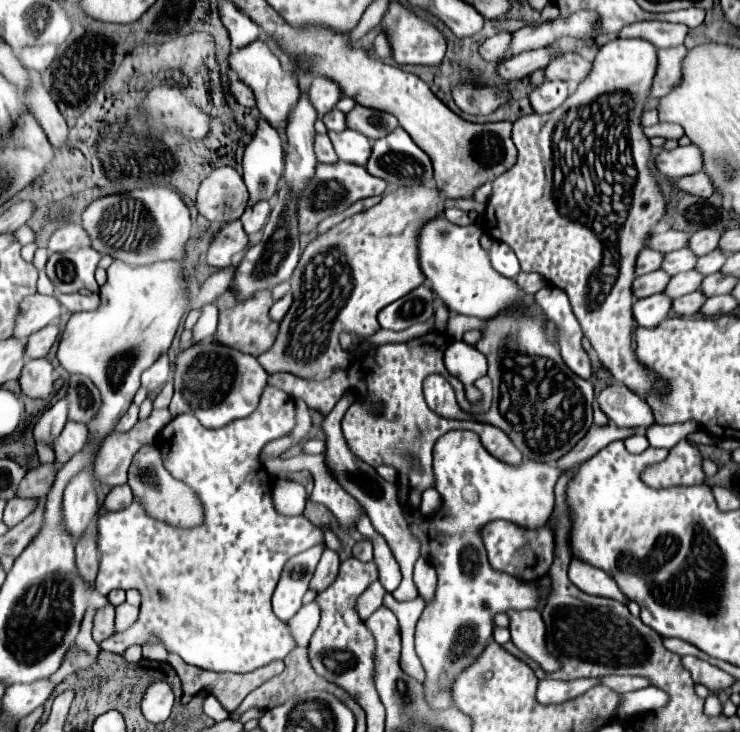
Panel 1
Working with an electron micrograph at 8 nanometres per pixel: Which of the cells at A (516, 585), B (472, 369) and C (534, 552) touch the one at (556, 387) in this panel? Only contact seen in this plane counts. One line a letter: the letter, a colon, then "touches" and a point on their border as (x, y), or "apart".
A: touches (538, 462)
B: touches (484, 356)
C: apart

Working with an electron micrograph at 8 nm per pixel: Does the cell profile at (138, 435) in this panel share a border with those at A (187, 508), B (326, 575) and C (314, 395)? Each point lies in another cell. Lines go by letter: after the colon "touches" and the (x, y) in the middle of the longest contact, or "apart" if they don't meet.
A: touches (133, 458)
B: apart
C: apart

